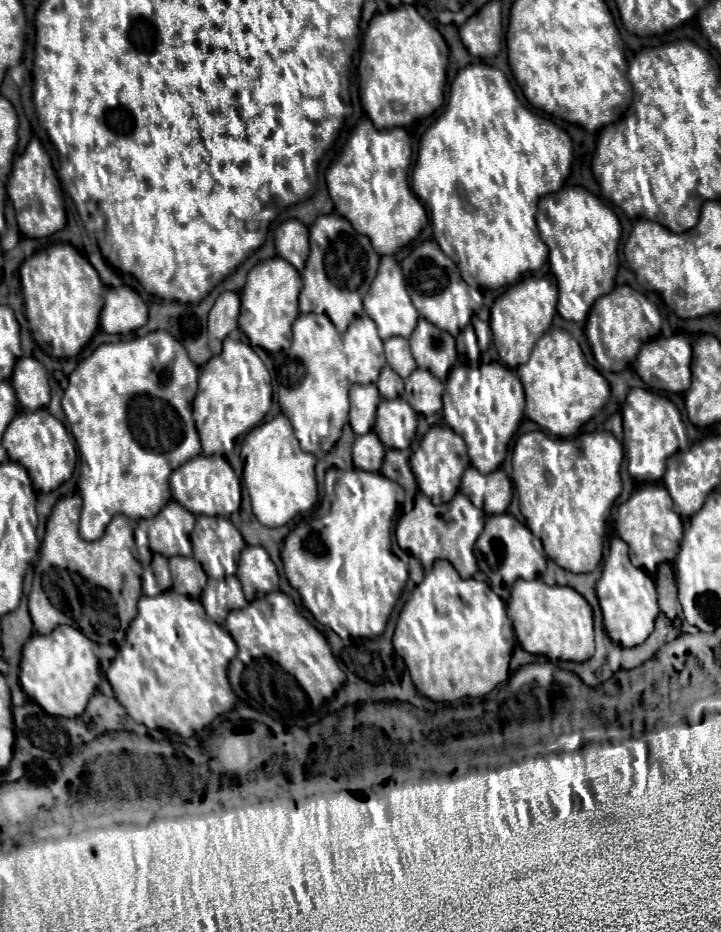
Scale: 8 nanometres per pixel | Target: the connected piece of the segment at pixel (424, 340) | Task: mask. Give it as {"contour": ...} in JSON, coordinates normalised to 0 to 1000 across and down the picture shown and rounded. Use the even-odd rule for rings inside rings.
{"contour":[[[583,341],[569,361],[569,373],[583,395],[594,395],[594,399],[599,399],[610,410],[619,410],[632,386],[632,369],[621,356],[613,356],[594,343]]]}

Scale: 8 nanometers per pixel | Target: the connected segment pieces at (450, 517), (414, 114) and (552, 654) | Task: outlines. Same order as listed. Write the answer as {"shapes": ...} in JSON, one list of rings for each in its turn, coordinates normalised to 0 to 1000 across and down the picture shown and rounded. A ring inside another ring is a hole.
{"shapes":[[[[580,530],[573,546],[558,553],[552,559],[548,568],[549,580],[556,589],[566,590],[574,599],[585,603],[588,612],[596,612],[602,601],[616,599],[627,603],[627,607],[635,612],[641,620],[655,620],[657,614],[663,612],[663,605],[657,599],[657,582],[671,567],[671,558],[674,558],[674,552],[666,549],[646,532],[644,536],[628,534],[623,540],[605,543],[588,530]],[[630,545],[638,545],[638,549],[644,552],[644,579],[635,573],[641,562],[630,558],[630,552],[627,552]]],[[[574,6],[524,13],[510,26],[497,71],[499,109],[521,137],[566,135],[616,112],[621,49],[613,36]],[[513,39],[513,43],[510,43]]],[[[716,622],[710,631],[710,639],[702,652],[718,689],[724,695],[735,702],[755,702],[768,708],[796,708],[796,710],[810,710],[824,702],[824,663],[821,663],[821,652],[818,648],[791,629],[760,629],[752,622]]]]}

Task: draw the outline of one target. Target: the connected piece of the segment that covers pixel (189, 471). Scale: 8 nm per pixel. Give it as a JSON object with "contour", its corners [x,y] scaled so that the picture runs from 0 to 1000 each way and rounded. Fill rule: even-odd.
{"contour":[[[272,489],[255,496],[244,506],[236,511],[239,532],[247,541],[252,541],[266,552],[286,552],[286,554],[319,554],[333,545],[333,515],[325,509],[322,500],[308,489]]]}

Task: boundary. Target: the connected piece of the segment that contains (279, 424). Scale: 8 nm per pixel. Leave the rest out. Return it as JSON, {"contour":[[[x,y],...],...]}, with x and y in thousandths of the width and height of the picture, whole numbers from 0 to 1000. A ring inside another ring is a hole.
{"contour":[[[386,444],[380,451],[350,459],[338,472],[336,487],[341,489],[336,513],[350,536],[352,554],[361,558],[361,562],[377,567],[394,564],[411,552],[424,549],[438,541],[438,489],[416,481],[405,455],[394,444]]]}

